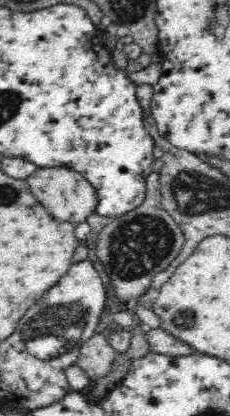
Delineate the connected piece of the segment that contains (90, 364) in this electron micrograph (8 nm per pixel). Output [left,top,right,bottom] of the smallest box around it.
[77,334,116,385]

